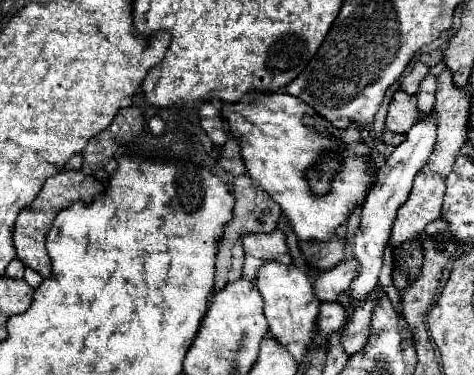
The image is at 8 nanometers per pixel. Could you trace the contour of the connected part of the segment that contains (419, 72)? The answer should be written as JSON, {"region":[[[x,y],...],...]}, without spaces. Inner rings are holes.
{"region":[[[418,61],[418,63],[414,65],[414,69],[400,81],[400,89],[406,91],[406,93],[416,93],[416,91],[418,91],[418,85],[420,85],[420,81],[426,77],[428,69],[430,69],[428,65],[424,65],[422,61]]]}

